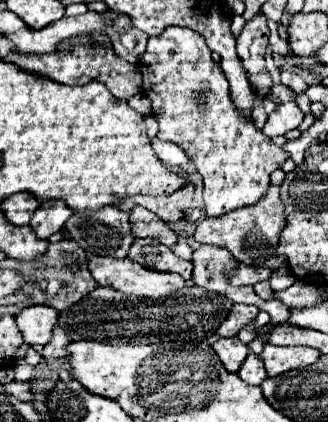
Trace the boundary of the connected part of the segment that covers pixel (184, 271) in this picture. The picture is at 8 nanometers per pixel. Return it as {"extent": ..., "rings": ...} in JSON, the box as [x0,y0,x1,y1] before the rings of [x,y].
{"extent":[129,239,193,279],"rings":[[[137,239],[133,243],[129,257],[147,269],[161,273],[177,273],[183,279],[191,279],[193,263],[179,259],[171,249],[163,247],[157,239]]]}

